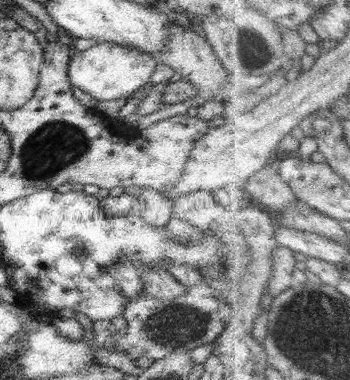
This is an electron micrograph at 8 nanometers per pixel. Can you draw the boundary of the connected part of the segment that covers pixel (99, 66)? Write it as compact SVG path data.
M107 42L97 43L83 51L72 50L68 62L68 79L73 86L81 88L92 99L101 103L129 98L138 88L149 83L157 64L157 58L139 49Z

